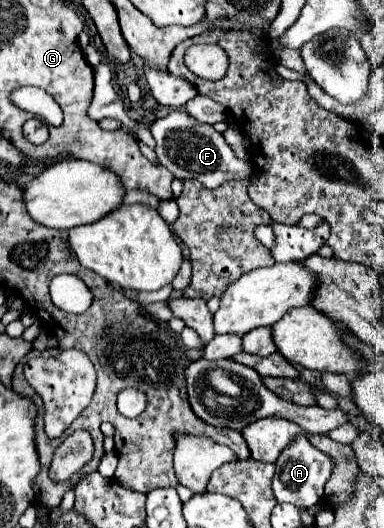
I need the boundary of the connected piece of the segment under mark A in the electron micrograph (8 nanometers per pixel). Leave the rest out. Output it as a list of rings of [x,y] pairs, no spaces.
[[[298,434],[290,442],[290,446],[286,446],[280,452],[276,460],[276,474],[272,478],[272,492],[276,502],[290,502],[298,508],[310,508],[318,504],[324,492],[324,484],[330,478],[332,470],[334,470],[334,460],[328,454],[314,448],[306,434]]]

